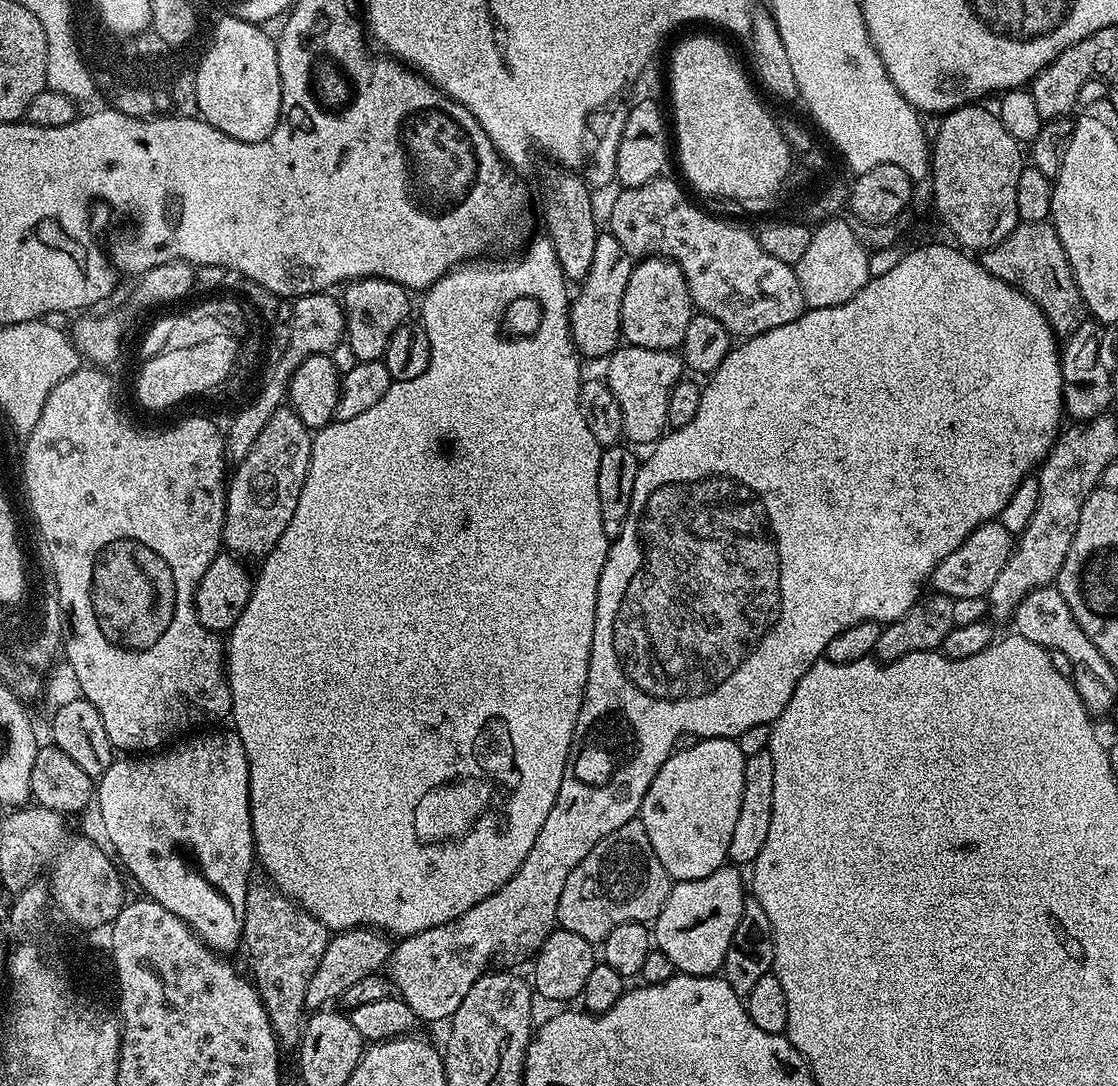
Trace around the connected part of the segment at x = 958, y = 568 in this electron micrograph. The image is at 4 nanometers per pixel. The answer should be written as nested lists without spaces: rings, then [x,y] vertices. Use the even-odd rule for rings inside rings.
[[[999,519],[986,522],[978,526],[954,550],[954,554],[946,554],[942,562],[932,572],[931,587],[951,600],[963,602],[963,600],[976,600],[987,597],[988,591],[994,586],[998,574],[1006,566],[1006,562],[1012,557],[1014,547],[1013,533],[1006,530],[1006,526],[1000,524]]]

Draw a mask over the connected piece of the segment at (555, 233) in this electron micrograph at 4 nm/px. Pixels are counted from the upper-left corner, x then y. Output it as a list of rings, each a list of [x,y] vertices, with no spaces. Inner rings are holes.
[[[552,166],[544,180],[544,222],[548,226],[547,239],[552,241],[556,262],[562,266],[562,274],[569,282],[583,282],[586,274],[590,274],[590,262],[594,259],[594,242],[598,235],[596,228],[596,212],[592,209],[592,196],[589,185],[583,175],[563,166]]]

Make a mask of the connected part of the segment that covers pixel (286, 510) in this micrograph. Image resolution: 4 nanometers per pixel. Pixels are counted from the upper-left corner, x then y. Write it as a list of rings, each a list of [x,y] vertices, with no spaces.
[[[281,406],[270,414],[270,422],[262,427],[262,432],[250,446],[250,450],[235,465],[236,473],[231,473],[226,484],[224,502],[224,538],[223,547],[237,558],[259,561],[282,538],[282,530],[290,526],[290,518],[294,518],[294,510],[298,507],[298,494],[302,494],[302,486],[306,482],[306,474],[312,457],[313,433],[298,418],[291,406]]]

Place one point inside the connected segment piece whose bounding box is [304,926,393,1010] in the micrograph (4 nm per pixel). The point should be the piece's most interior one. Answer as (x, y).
(350, 956)

